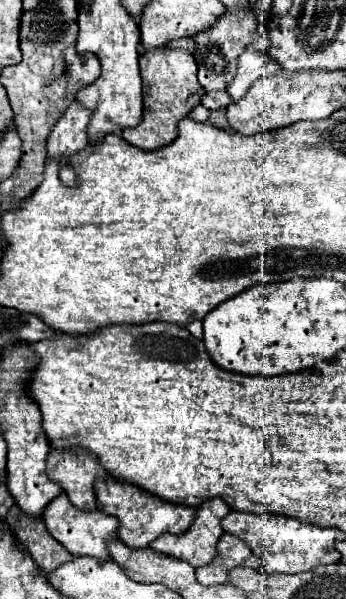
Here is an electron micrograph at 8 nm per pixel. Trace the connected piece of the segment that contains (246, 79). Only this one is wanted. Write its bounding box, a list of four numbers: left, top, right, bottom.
[228,51,280,101]

